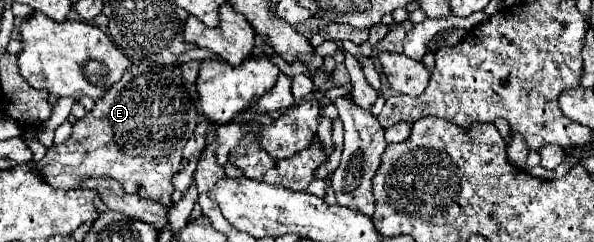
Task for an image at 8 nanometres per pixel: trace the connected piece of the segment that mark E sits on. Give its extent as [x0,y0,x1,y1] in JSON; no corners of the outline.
[36,62,198,208]

